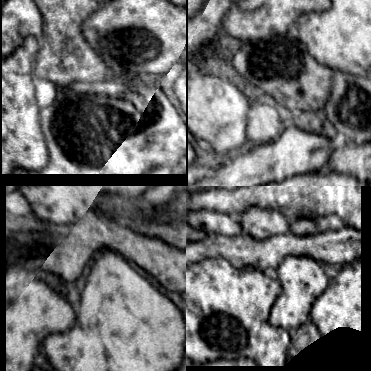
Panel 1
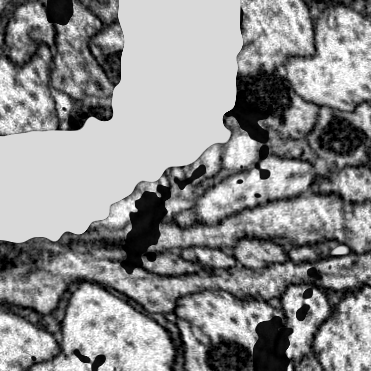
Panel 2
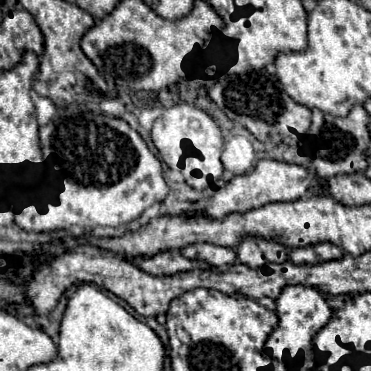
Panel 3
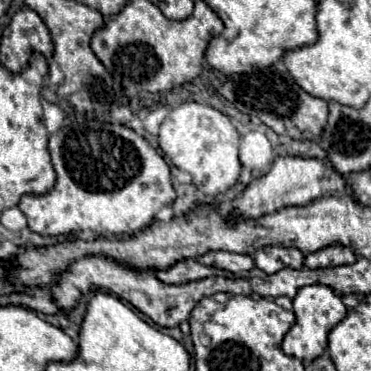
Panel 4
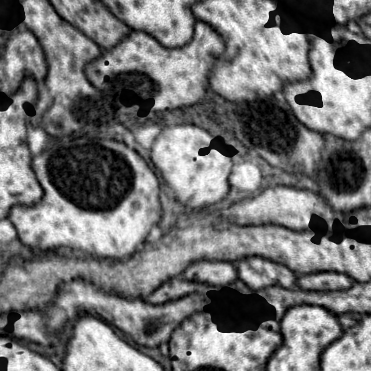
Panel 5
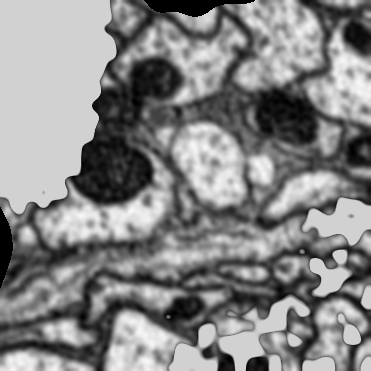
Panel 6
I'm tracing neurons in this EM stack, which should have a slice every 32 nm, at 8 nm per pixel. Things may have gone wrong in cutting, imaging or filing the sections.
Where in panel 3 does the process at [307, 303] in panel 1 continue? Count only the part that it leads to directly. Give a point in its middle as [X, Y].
[303, 313]

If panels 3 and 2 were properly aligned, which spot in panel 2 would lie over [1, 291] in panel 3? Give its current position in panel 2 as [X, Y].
[5, 289]

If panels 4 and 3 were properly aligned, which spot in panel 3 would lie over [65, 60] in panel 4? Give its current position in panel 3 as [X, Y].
[57, 60]

